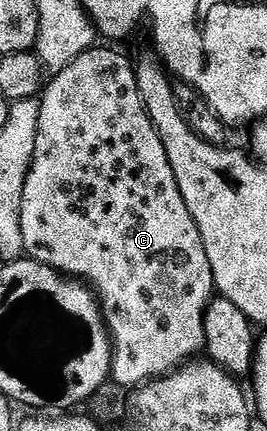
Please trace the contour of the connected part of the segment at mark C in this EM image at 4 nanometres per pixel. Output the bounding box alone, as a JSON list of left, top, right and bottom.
[20,47,215,390]

